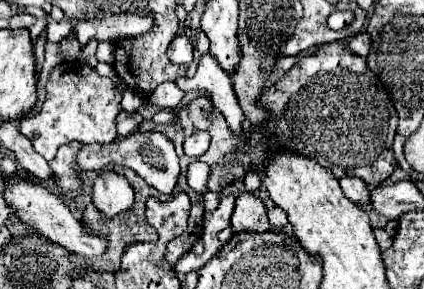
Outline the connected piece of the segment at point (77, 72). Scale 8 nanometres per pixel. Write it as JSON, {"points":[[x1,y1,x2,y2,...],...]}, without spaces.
{"points":[[62,62,56,66,56,70,50,74,48,78,48,95,42,106,42,110,38,110,32,118,22,120,20,122,20,132,32,142,34,150,38,154,42,154,48,162,56,156,56,150,66,144,66,142,80,142,80,144,110,144,116,140,116,116,122,110,120,108,120,100,122,100,122,80,120,78,104,78,98,76,94,68,80,64,80,62]]}

